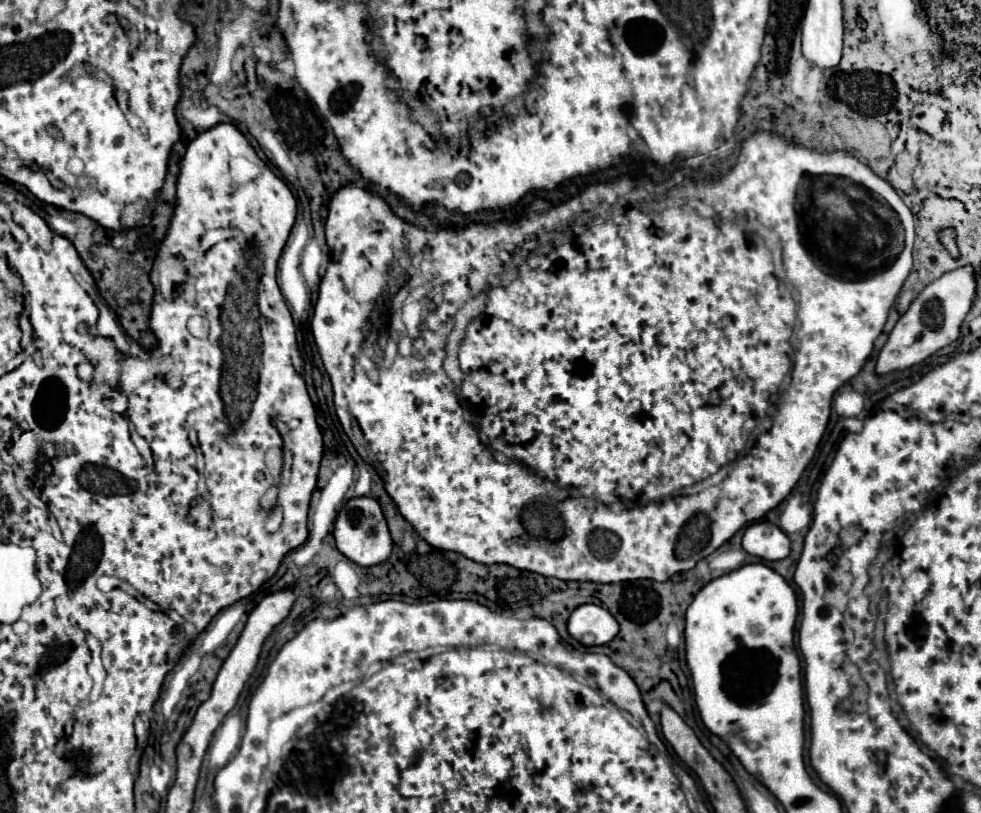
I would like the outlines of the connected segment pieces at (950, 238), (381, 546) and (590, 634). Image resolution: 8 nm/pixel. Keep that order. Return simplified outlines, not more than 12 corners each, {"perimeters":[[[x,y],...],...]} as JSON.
{"perimeters":[[[953,230],[941,232],[939,240],[951,252],[953,258],[959,256]],[[351,498],[335,520],[341,554],[365,568],[393,548],[383,512]],[[581,604],[567,630],[585,646],[617,636],[619,624],[607,608]]]}

